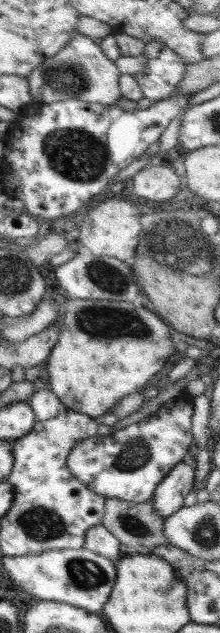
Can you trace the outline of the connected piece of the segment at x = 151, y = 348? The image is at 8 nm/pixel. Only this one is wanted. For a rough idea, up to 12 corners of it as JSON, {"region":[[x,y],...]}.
{"region":[[68,297],[46,381],[93,419],[171,368],[167,326]]}

